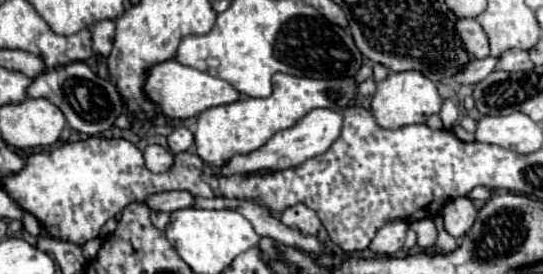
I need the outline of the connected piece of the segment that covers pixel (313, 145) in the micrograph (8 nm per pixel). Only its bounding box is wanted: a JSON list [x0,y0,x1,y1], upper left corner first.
[220,108,344,174]

